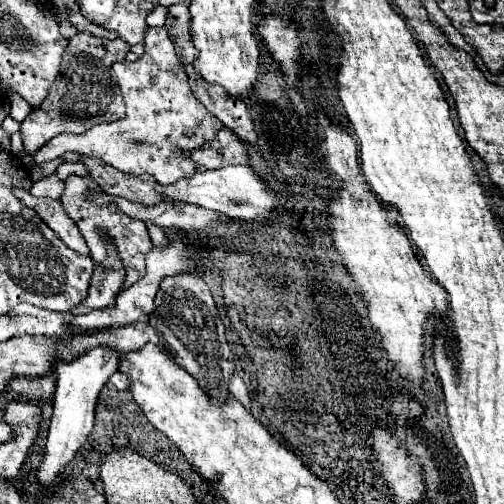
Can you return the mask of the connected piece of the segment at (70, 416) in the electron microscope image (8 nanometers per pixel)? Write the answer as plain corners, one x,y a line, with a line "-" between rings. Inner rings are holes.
94,347
90,349
90,353
84,353
74,361
58,361
58,365
54,367
56,369
56,385
54,385
54,397
52,397
54,415
50,421
44,461
42,461
42,467
38,469
38,481
42,485
52,485
56,481
58,473
64,471
68,461
76,455
76,451
92,431
98,393
108,383
110,375
118,371
118,357
120,353
114,353
114,349

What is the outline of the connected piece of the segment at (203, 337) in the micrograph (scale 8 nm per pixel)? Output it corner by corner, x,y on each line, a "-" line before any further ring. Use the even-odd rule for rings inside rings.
178,273
178,277
162,279
154,303
156,307
150,315
150,323
174,349
178,363
198,379
200,387
214,403
220,403
226,395
230,395
228,379
234,373
234,359
224,337
224,323
218,317
218,309
212,301
208,285
198,275

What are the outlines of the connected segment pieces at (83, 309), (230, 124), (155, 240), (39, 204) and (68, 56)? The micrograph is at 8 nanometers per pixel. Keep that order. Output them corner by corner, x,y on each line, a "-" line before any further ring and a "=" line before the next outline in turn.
102,231
104,243
106,243
106,259
102,263
94,263
94,273
90,279
90,289
86,299
80,301
80,305
72,313
90,313
94,309
104,309
106,305
114,305
114,297
124,287
124,265
118,257
116,245
110,241
106,231
=
190,86
193,95
205,107
214,113
224,127
232,129
242,141
256,143
258,135
254,131
250,109
236,97
226,97
226,91
220,86
=
146,223
146,225
148,225
148,233
152,237
152,245
166,245
168,237
166,237
164,229
158,227
158,225
154,225
154,223
=
16,189
14,195
26,203
30,209
34,209
38,213
38,217
74,251
78,253
84,253
84,255
90,255
90,249
84,241
84,237
80,235
80,229
74,225
74,221
64,213
62,209
62,203
58,201
50,201
50,199
38,199
34,195
30,195
28,191
22,191
22,189
=
78,31
68,41
68,49
60,65
60,75
50,87
46,101
42,101
38,109
32,109
32,113
22,121
20,133
22,133
26,153
38,151
46,141
50,141
58,133
84,133
92,125
112,123
116,119
122,119
124,101
110,69
112,69
112,63
122,61
128,51
130,51
130,45
122,39
106,41
102,37
94,37
90,33

